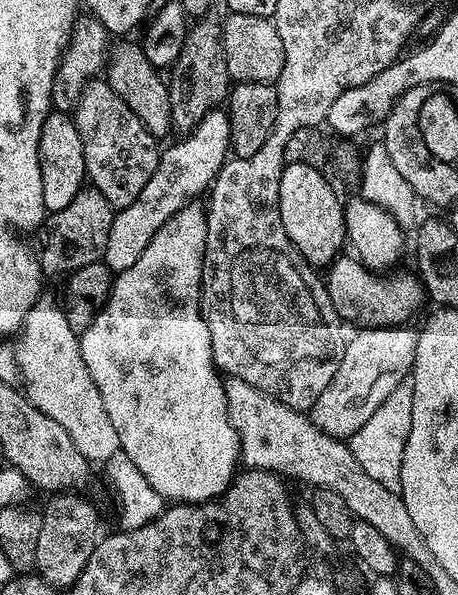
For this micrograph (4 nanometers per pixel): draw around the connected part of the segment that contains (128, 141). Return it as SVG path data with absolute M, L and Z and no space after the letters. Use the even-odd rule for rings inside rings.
M94 79L85 85L81 100L74 109L73 118L83 142L88 182L92 188L100 191L115 211L129 207L157 170L161 150L158 140L147 131L139 117L103 79Z

